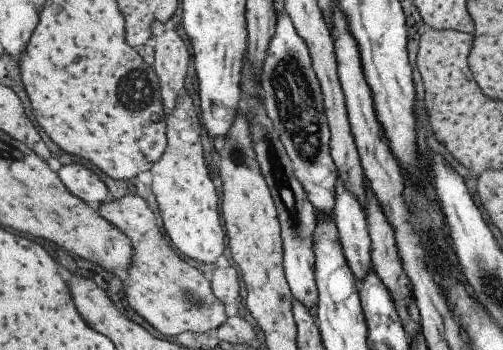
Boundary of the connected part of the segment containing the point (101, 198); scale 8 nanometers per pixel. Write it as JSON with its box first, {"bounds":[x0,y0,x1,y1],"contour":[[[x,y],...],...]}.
{"bounds":[59,162,109,204],"contour":[[[73,162],[67,166],[59,166],[59,180],[70,194],[75,194],[83,203],[99,204],[108,201],[109,192],[101,178],[83,164]]]}

